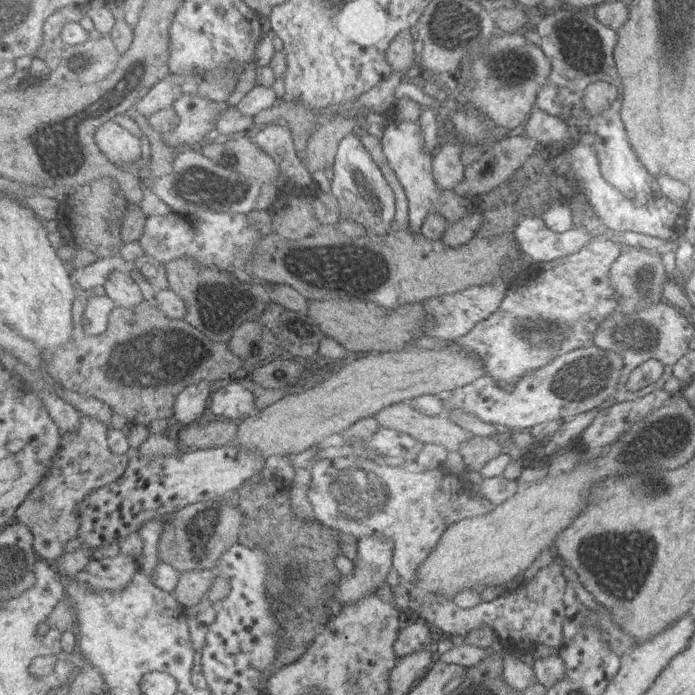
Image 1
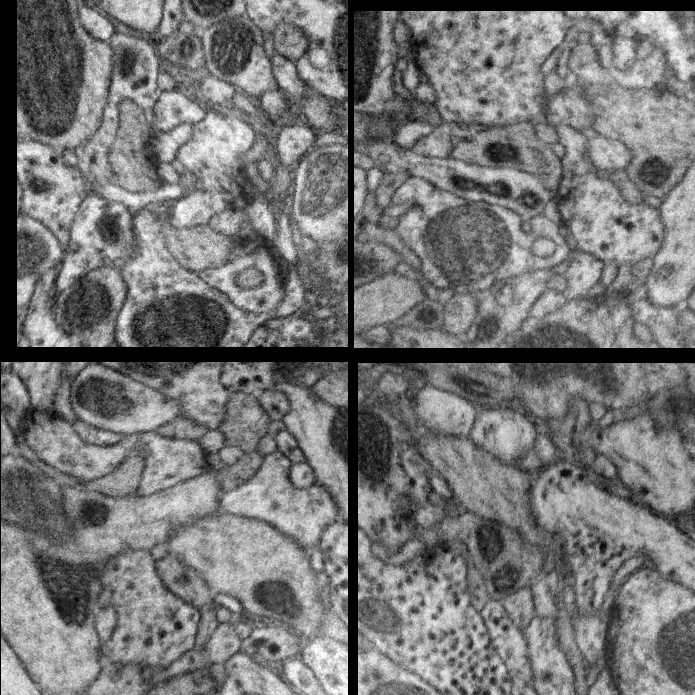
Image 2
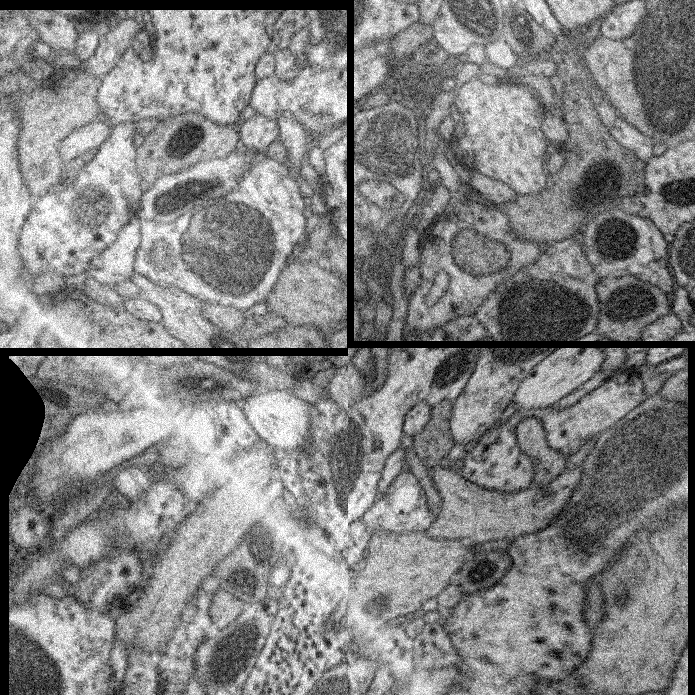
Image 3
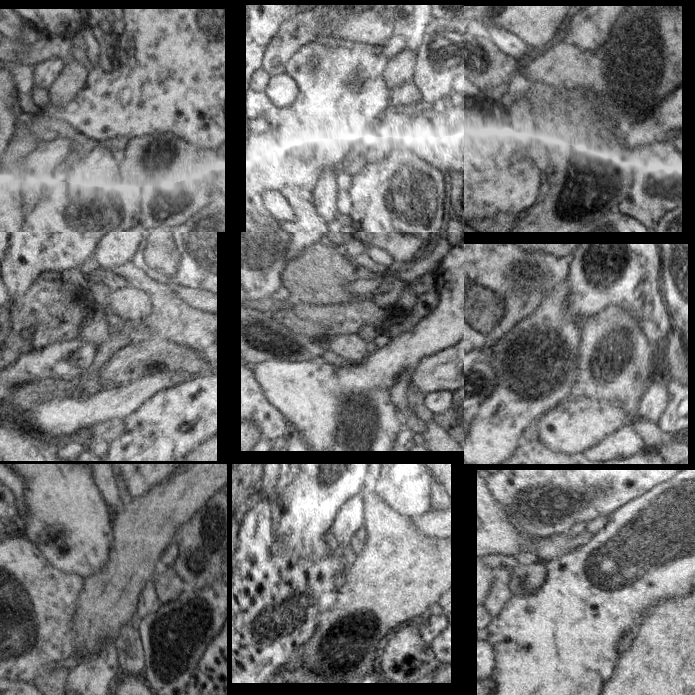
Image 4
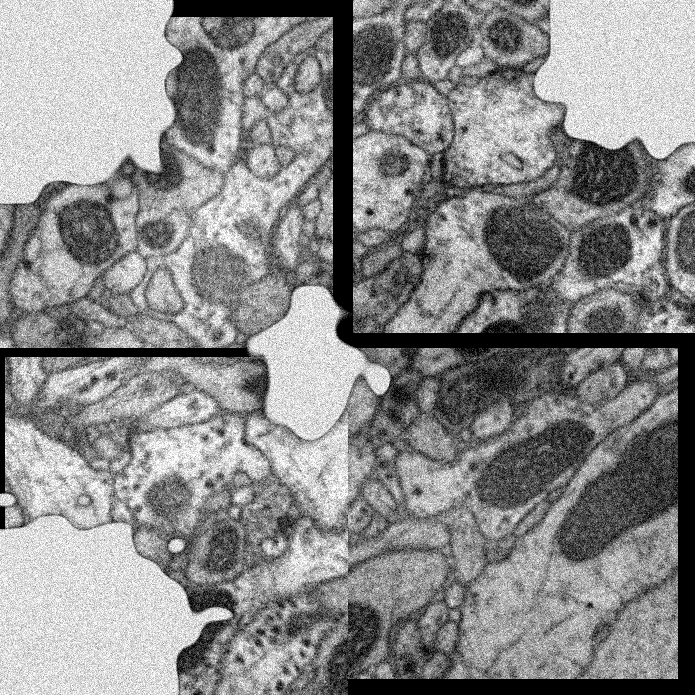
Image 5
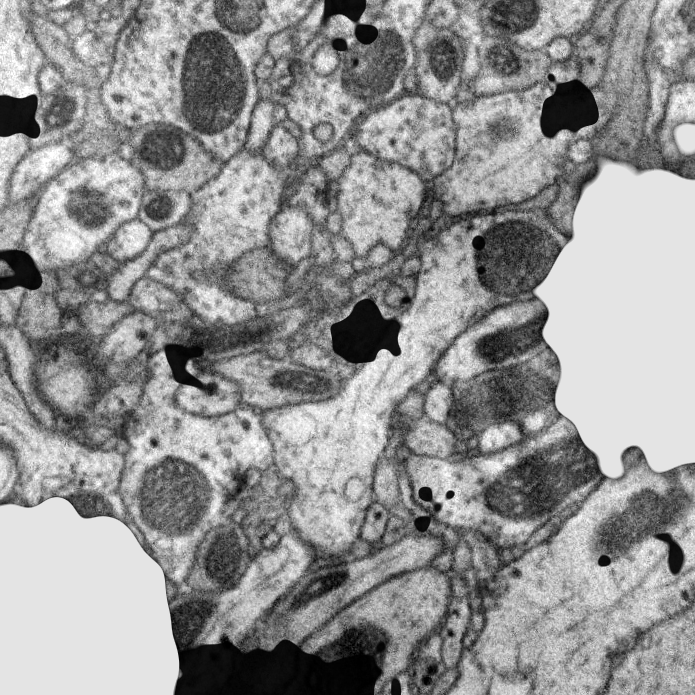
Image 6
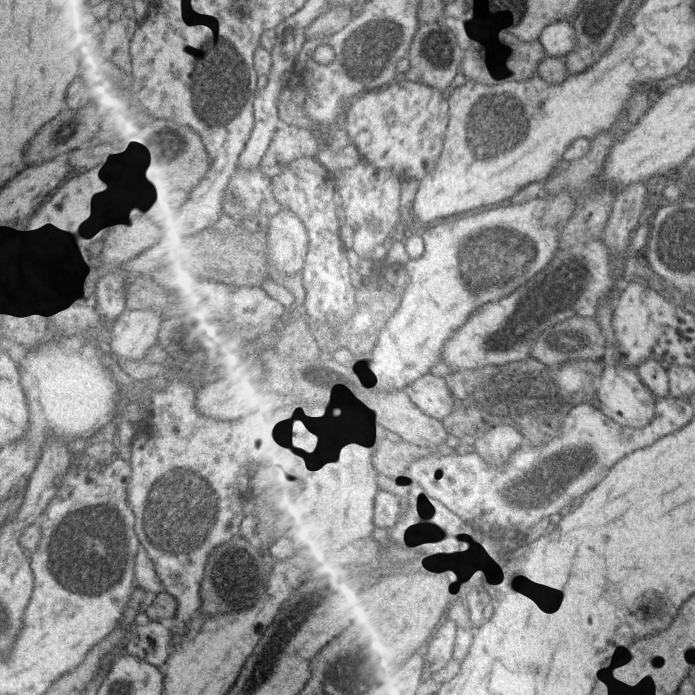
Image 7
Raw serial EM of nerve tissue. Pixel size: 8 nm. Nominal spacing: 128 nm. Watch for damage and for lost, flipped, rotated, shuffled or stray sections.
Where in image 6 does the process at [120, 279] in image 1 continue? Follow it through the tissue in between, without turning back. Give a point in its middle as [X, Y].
[135, 238]

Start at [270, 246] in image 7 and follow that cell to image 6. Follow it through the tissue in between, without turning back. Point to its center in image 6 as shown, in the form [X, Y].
[292, 233]

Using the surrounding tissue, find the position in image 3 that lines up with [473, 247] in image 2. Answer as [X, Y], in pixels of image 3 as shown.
[222, 252]

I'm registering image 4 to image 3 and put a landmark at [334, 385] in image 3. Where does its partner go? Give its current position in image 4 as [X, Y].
[347, 354]

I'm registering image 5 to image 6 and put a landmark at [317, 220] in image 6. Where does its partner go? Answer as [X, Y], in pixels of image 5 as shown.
[305, 242]

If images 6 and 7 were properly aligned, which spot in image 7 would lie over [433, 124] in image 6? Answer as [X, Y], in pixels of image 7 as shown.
[428, 112]

